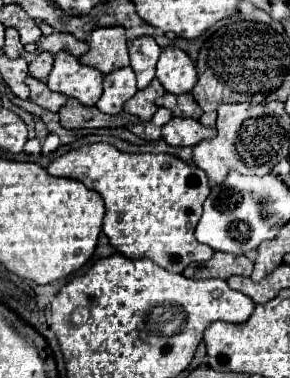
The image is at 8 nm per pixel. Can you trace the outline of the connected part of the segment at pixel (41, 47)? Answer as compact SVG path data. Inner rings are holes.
M52 33L48 37L42 37L36 43L36 47L38 47L38 51L48 51L52 55L56 55L58 51L68 51L74 57L82 57L88 49L88 43L78 41L78 39L74 39L74 35L68 35L68 33Z

